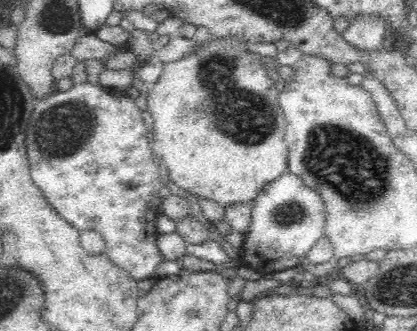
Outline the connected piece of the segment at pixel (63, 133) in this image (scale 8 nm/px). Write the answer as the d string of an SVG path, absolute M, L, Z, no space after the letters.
M74 84L66 91L56 91L47 98L35 101L29 128L26 130L27 156L31 164L31 178L41 190L53 211L73 229L96 230L104 239L107 257L131 276L150 278L163 257L157 247L160 234L156 228L157 214L153 210L156 193L164 192L159 174L160 161L154 156L147 128L135 99L126 92L91 84Z

